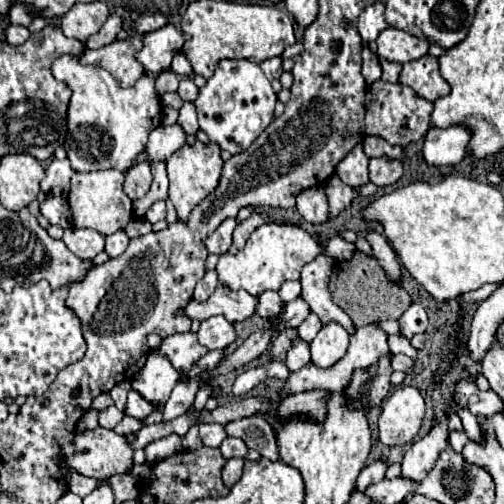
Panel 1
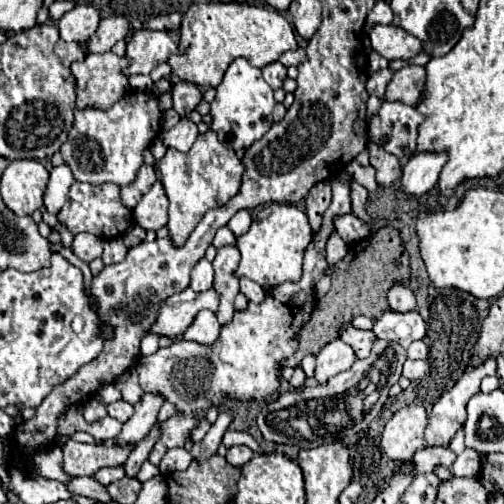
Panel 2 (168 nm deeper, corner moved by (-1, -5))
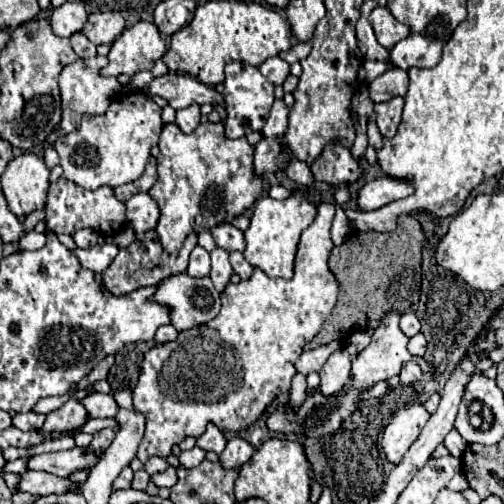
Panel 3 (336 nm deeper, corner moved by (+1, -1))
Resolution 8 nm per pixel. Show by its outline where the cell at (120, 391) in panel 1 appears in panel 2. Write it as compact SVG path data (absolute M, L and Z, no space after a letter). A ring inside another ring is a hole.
M110 384L110 386L106 386L106 388L100 390L100 398L102 398L104 404L112 404L112 402L122 400L122 394L120 394L120 390L114 384Z

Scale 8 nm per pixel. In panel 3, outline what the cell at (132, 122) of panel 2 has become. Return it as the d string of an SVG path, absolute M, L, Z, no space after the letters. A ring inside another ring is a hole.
M132 92L114 100L106 114L84 116L84 122L76 132L56 140L54 148L60 156L64 178L88 190L96 190L100 186L116 188L138 180L144 174L150 148L158 144L162 126L162 108L148 94Z

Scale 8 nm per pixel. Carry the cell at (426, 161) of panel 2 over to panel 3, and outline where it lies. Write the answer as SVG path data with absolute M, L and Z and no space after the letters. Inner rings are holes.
M382 176L360 188L356 196L356 204L360 210L378 210L380 206L386 206L388 202L406 198L410 194L412 194L412 186L408 182Z

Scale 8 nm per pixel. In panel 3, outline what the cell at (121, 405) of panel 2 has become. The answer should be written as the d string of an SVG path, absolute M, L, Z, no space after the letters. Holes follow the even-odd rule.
M92 392L78 400L84 408L88 418L112 418L118 410L118 404L112 394L102 394L102 392Z

